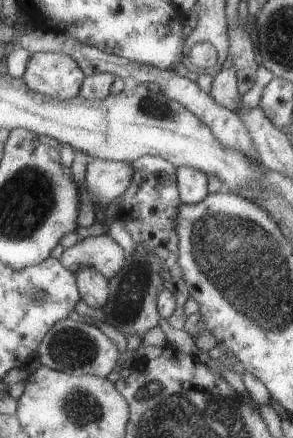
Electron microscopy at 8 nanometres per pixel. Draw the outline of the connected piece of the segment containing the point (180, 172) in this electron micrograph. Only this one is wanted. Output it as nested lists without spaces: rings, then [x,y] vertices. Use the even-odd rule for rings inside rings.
[[[193,167],[175,168],[178,198],[181,203],[193,205],[199,203],[207,194],[207,174]]]

